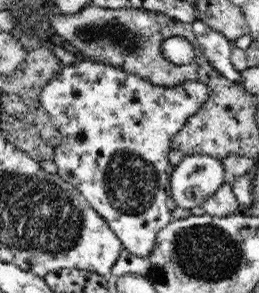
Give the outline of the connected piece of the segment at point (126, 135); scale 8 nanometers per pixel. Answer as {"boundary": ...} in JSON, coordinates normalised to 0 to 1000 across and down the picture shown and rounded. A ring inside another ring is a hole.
{"boundary":[[[313,205],[251,215],[178,297],[158,304],[151,341],[243,474],[208,502],[205,546],[224,594],[290,635],[290,645],[351,696],[436,795],[467,819],[471,843],[544,881],[587,867],[610,788],[653,758],[664,713],[645,700],[660,560],[645,543],[660,515],[660,474],[714,413],[807,338],[807,297],[737,280],[672,300],[598,297],[537,256],[483,249],[390,212]]]}

